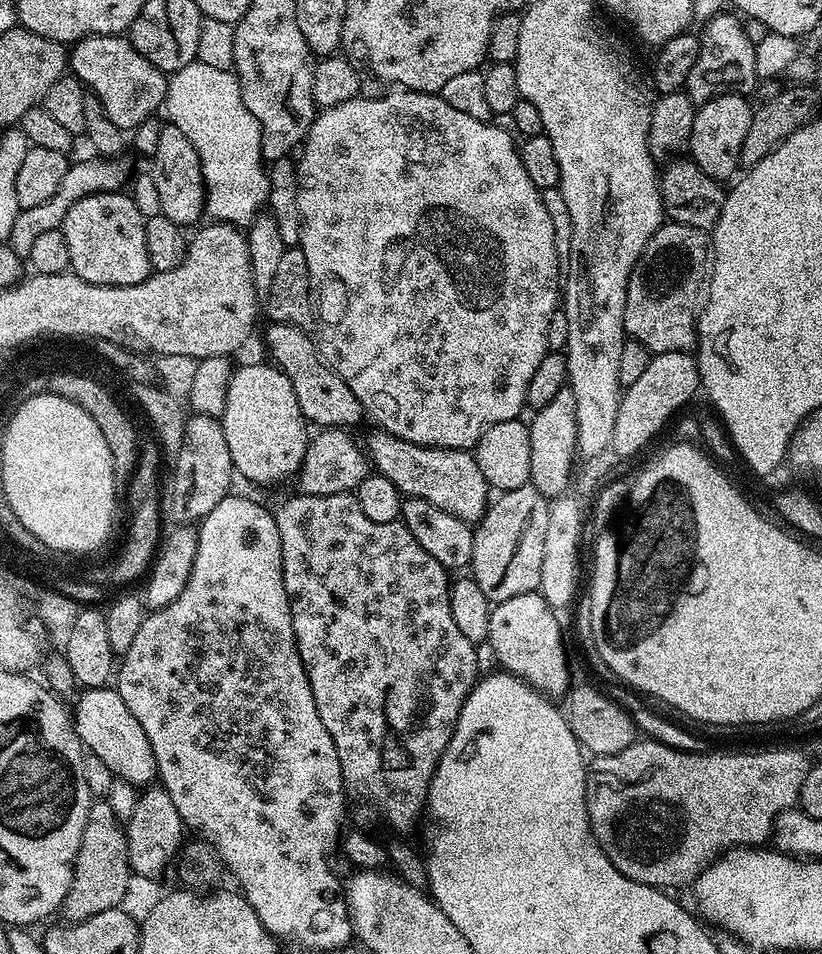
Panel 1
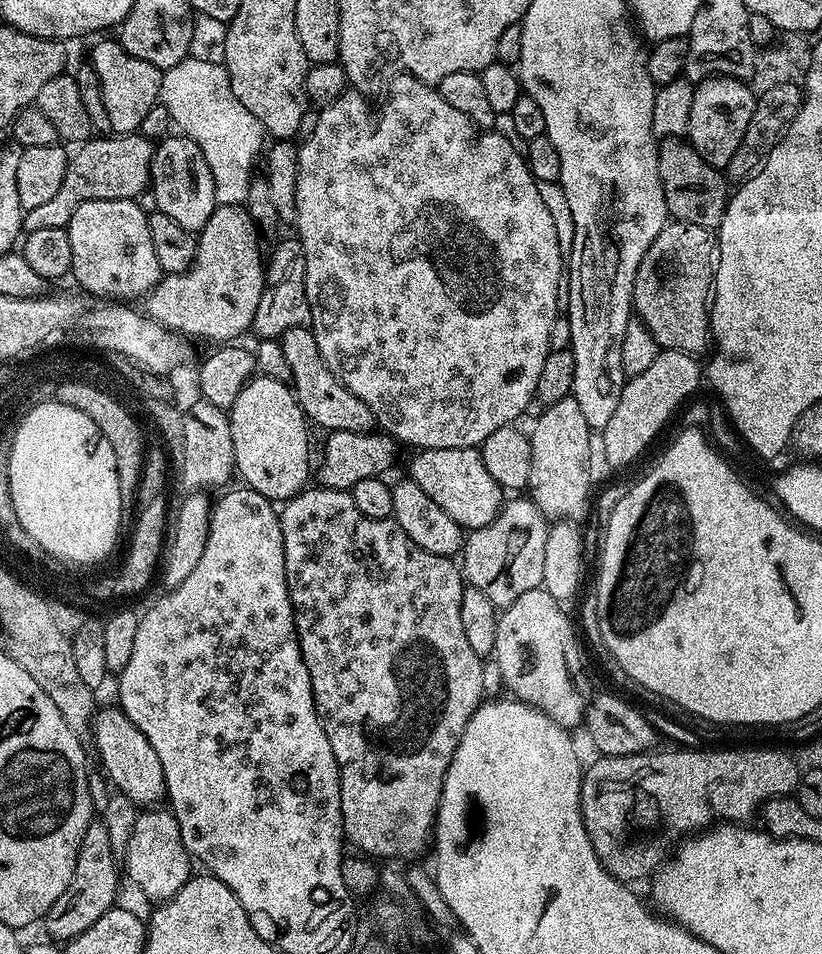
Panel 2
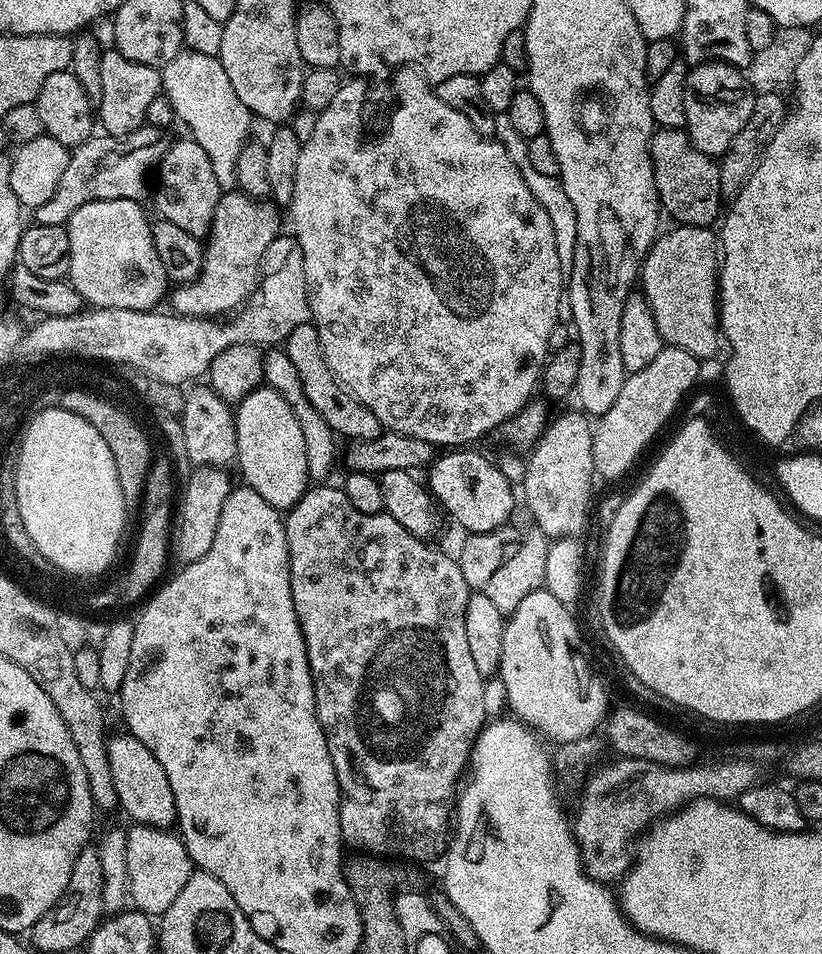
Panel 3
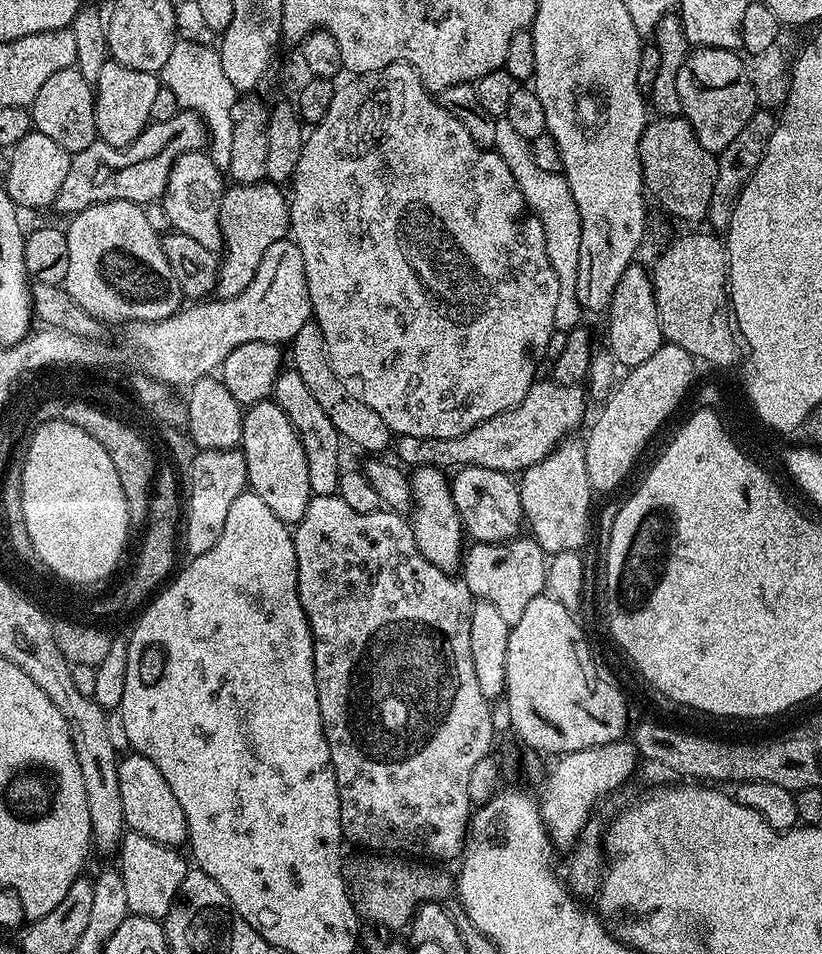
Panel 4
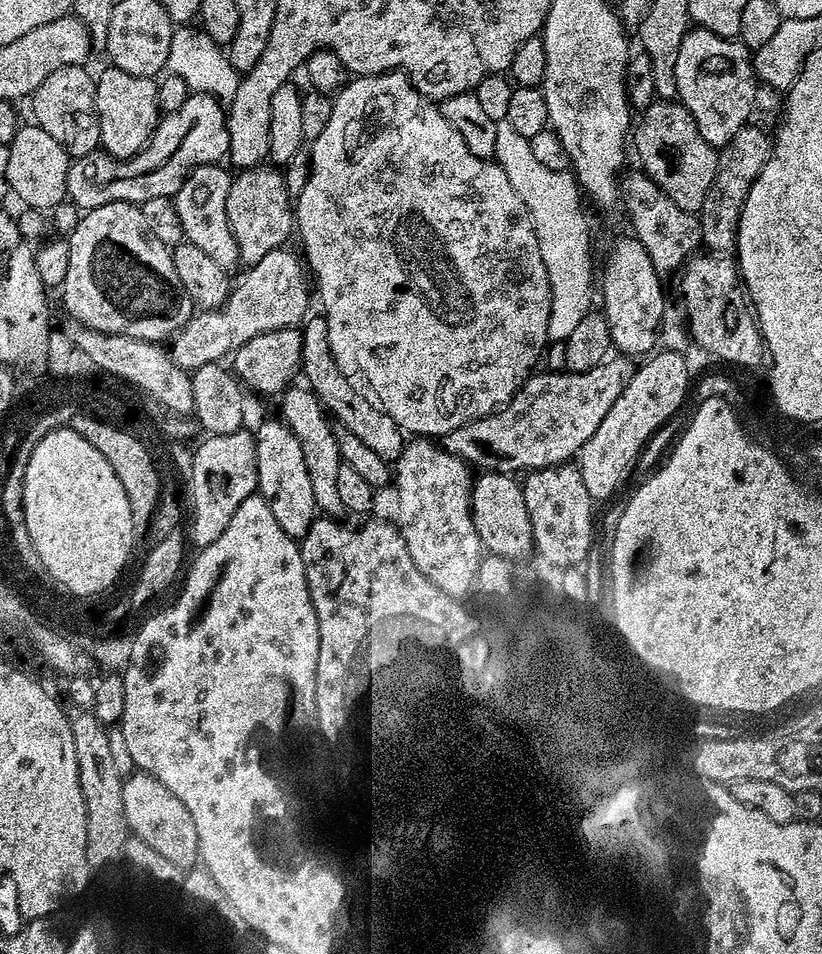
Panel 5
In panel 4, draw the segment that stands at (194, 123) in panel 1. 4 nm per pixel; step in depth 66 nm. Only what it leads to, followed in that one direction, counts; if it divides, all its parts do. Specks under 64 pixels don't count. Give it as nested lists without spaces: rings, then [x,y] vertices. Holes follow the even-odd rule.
[[[177,39],[174,50],[170,50],[170,58],[166,61],[166,66],[158,75],[163,87],[174,90],[181,109],[196,112],[201,116],[206,129],[207,151],[221,170],[227,169],[230,162],[230,146],[234,139],[234,122],[236,121],[234,113],[238,107],[238,93],[230,82],[230,78],[226,78],[226,70],[222,70],[219,51],[212,44],[199,44]]]

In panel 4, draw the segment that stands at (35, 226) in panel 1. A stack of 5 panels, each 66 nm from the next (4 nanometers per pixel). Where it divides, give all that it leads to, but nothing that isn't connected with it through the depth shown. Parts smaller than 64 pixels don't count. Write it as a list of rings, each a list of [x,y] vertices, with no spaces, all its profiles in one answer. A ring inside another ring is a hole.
[[[182,110],[174,118],[170,118],[170,122],[149,123],[144,132],[138,134],[138,138],[134,142],[130,142],[130,146],[125,148],[115,148],[106,143],[105,140],[97,139],[95,144],[86,146],[86,150],[77,152],[72,156],[70,170],[62,182],[62,190],[58,190],[58,198],[54,205],[55,211],[75,214],[95,204],[114,202],[115,200],[148,206],[151,200],[159,201],[163,197],[174,161],[182,154],[203,149],[205,144],[206,129],[203,119],[196,112],[187,110]]]

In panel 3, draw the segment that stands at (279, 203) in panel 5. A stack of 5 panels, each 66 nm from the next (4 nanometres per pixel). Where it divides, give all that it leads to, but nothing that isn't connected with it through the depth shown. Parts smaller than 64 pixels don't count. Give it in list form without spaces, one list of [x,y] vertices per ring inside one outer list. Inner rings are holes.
[[[228,190],[221,195],[218,206],[214,206],[214,218],[204,244],[204,261],[198,278],[191,284],[171,289],[171,311],[175,315],[211,320],[227,317],[244,307],[260,280],[260,265],[264,263],[266,246],[270,246],[270,242],[282,232],[275,210],[271,203],[254,200],[239,190]]]

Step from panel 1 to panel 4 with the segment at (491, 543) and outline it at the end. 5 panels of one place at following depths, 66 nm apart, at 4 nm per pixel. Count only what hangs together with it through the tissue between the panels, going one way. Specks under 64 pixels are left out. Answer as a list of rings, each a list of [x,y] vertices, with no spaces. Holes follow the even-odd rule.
[[[521,534],[514,540],[503,540],[497,544],[476,542],[463,553],[462,579],[476,600],[494,602],[502,618],[506,618],[511,626],[518,622],[518,618],[522,618],[527,604],[534,602],[534,598],[545,591],[548,582],[546,553],[528,534]]]

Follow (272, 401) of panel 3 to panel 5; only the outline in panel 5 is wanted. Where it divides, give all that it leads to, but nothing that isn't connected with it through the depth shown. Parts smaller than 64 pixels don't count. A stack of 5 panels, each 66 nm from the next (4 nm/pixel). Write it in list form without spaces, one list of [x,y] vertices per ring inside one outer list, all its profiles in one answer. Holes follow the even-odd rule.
[[[264,420],[254,428],[256,437],[256,486],[258,495],[270,506],[278,526],[293,538],[302,538],[318,518],[313,487],[310,486],[298,438],[294,436],[284,420]]]

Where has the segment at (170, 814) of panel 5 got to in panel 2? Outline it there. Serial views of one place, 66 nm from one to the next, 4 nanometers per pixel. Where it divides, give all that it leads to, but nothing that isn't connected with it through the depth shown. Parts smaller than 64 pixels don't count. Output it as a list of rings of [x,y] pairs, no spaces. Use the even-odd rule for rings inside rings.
[[[101,707],[92,722],[91,739],[96,740],[100,764],[108,771],[114,786],[112,788],[117,793],[126,795],[137,806],[156,806],[165,799],[166,778],[162,774],[162,762],[158,762],[158,754],[154,754],[154,746],[150,746],[146,734],[142,734],[142,730],[138,730],[138,726],[130,722],[123,708]]]

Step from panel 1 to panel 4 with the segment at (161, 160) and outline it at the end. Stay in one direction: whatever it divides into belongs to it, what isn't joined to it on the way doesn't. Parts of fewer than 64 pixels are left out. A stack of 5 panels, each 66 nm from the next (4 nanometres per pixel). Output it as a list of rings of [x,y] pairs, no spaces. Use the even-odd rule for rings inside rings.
[[[207,151],[187,152],[172,164],[168,185],[162,197],[164,216],[171,227],[182,234],[190,234],[206,250],[219,253],[224,246],[220,229],[220,203],[226,187],[225,173],[213,162]]]

